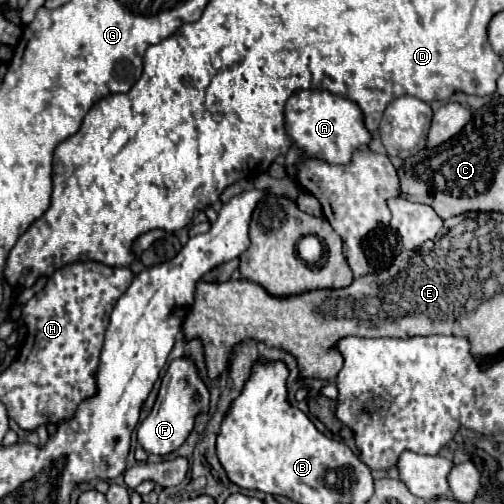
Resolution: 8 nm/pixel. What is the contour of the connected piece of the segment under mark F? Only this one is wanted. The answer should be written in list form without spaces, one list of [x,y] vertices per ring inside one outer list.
[[[182,355],[178,359],[174,359],[166,371],[166,375],[162,377],[162,385],[160,385],[160,393],[158,399],[154,403],[154,409],[150,411],[150,415],[138,425],[138,443],[154,455],[168,455],[172,451],[176,451],[192,433],[194,429],[194,421],[198,413],[208,413],[210,409],[210,393],[208,387],[204,385],[204,381],[198,375],[198,367],[196,361],[190,359],[188,355]]]

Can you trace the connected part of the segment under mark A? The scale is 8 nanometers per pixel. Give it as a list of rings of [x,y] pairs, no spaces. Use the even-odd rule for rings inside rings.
[[[308,89],[296,91],[286,103],[286,133],[292,143],[302,147],[306,155],[316,155],[328,163],[348,163],[352,151],[358,145],[366,145],[372,137],[370,131],[364,129],[362,111],[356,103],[336,97],[324,89]]]

